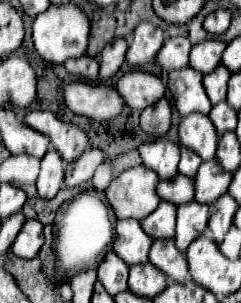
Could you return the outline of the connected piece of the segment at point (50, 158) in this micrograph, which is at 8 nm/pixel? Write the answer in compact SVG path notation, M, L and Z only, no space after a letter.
M49 148L49 152L41 160L41 172L37 178L39 196L53 198L63 184L63 176L65 176L63 160L59 160L59 154L55 152L55 148Z

